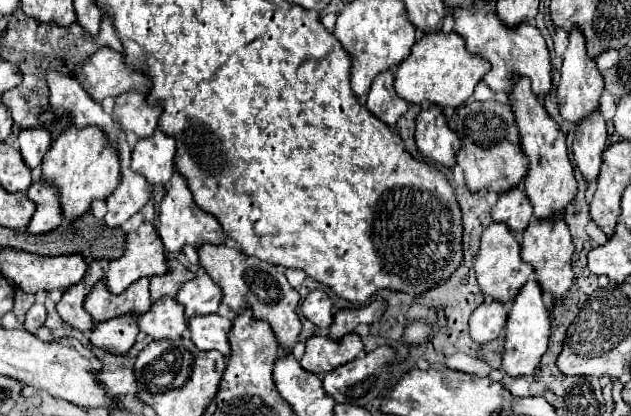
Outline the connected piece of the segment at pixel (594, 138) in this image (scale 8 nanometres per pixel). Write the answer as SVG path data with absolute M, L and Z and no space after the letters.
M593 111L577 125L573 139L573 157L587 181L597 179L601 167L601 153L607 145L607 125L601 111Z

